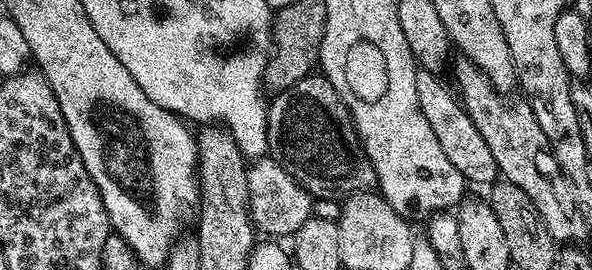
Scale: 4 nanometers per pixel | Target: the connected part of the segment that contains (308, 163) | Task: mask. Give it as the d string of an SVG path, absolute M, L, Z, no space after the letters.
M323 75L304 77L271 98L267 156L278 162L286 175L294 178L313 199L347 199L376 185L376 172L356 134L352 112Z

